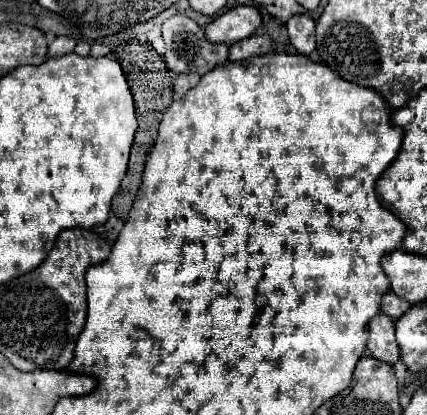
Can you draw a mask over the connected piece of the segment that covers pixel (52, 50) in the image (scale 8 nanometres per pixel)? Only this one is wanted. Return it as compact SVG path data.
M55 37L53 43L49 45L47 57L59 57L59 55L65 55L65 53L69 53L69 51L75 49L75 43L77 43L77 41L71 39L71 37Z

